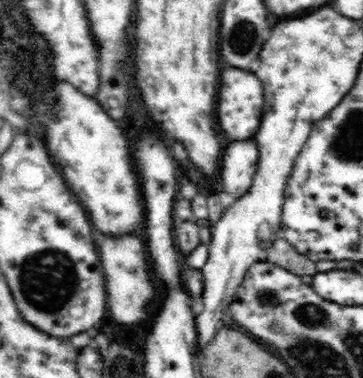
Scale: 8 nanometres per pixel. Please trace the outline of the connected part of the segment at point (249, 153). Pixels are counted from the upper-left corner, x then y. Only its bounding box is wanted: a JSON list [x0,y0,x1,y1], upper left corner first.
[220,137,258,203]

